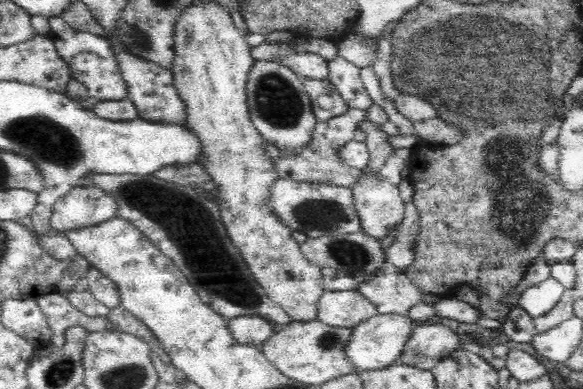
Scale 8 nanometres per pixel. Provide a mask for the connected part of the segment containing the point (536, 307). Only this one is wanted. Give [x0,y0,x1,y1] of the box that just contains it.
[519,277,566,318]

